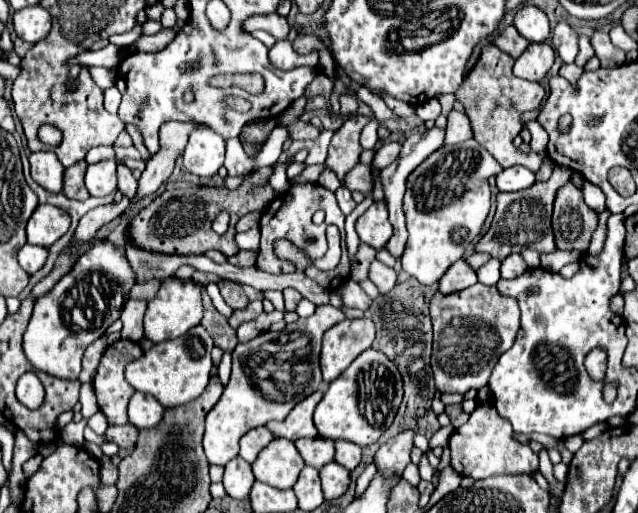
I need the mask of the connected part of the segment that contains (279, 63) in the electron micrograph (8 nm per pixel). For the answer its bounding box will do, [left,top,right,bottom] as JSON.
[270,40,318,70]

